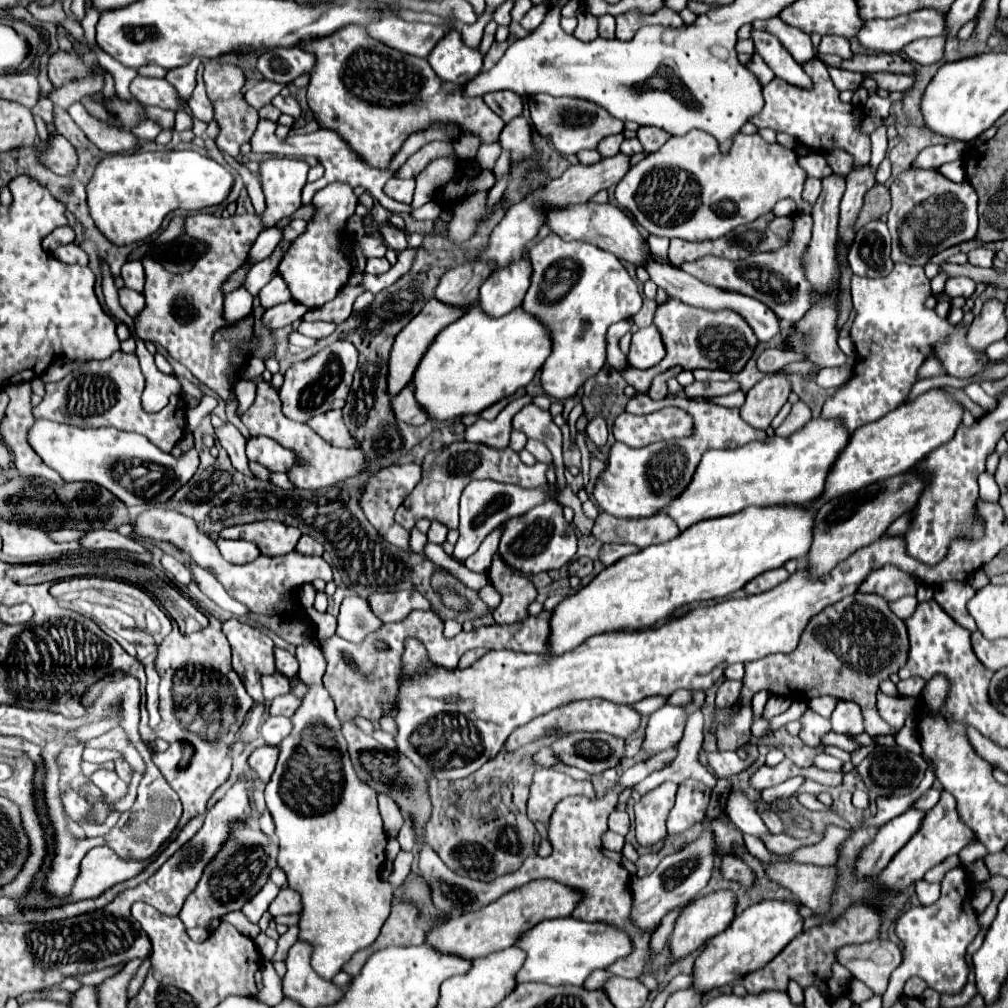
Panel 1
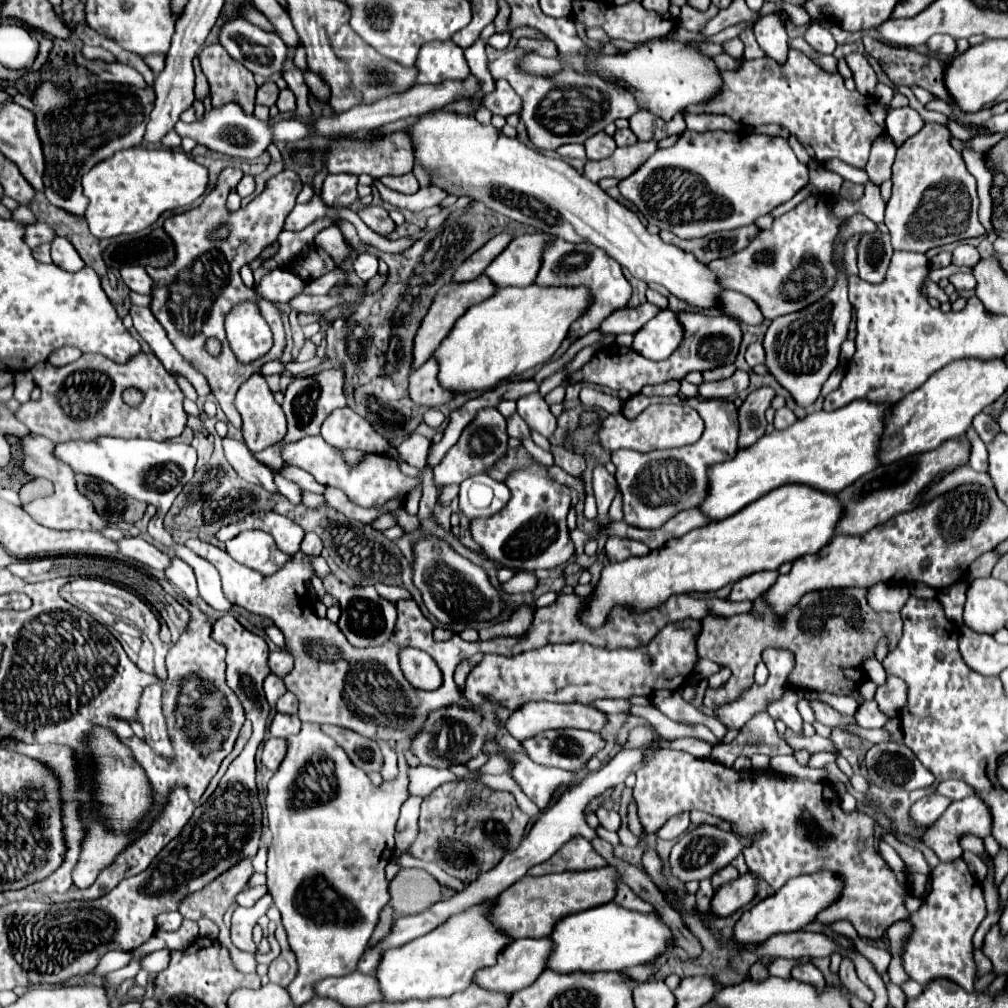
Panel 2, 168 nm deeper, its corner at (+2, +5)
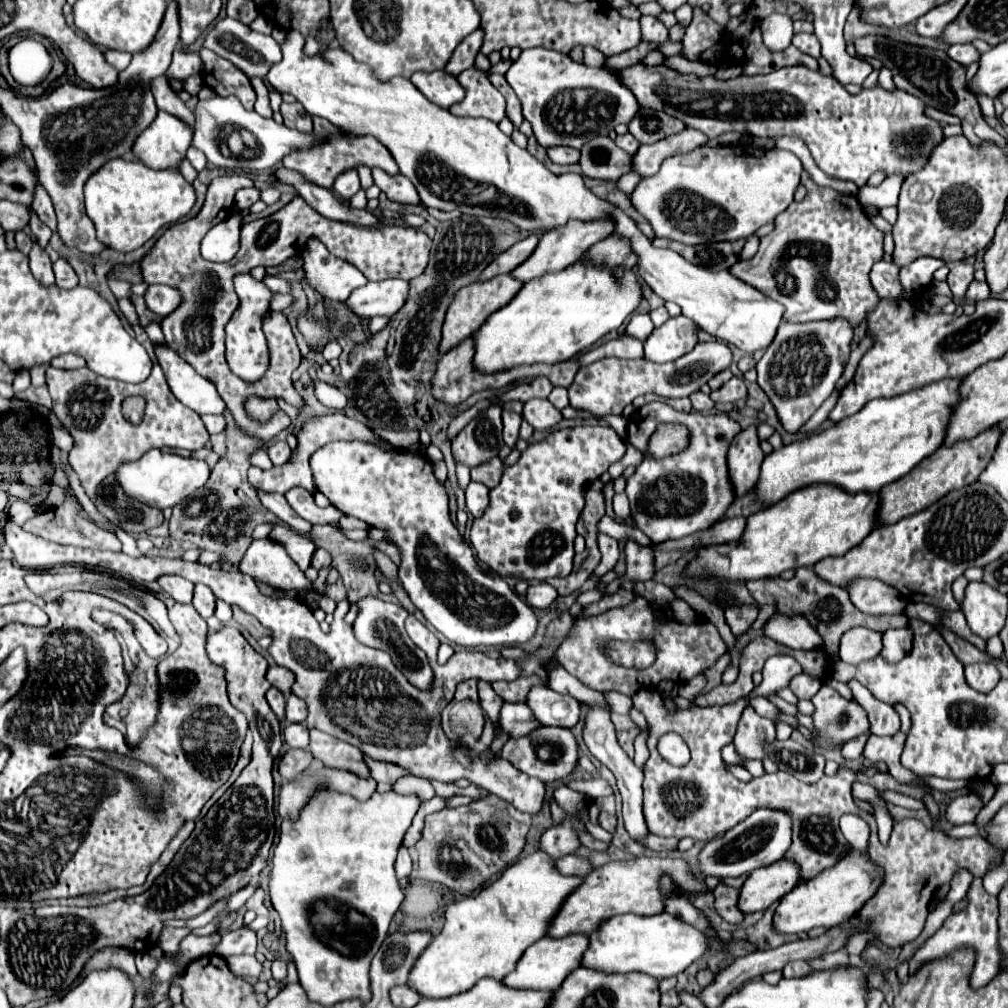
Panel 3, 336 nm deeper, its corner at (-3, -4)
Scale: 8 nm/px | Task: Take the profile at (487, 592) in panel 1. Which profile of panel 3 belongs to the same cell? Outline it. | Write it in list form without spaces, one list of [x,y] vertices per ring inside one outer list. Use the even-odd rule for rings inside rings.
[[[533,583],[527,591],[527,603],[531,607],[539,607],[539,609],[547,609],[555,599],[557,599],[557,591],[549,585],[549,583]]]

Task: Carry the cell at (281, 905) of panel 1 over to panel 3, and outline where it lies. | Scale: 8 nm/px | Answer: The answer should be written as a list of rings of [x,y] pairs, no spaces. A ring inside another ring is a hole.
[[[245,927],[241,929],[229,929],[221,933],[221,939],[215,947],[215,953],[229,959],[233,955],[255,955],[257,949],[257,935],[255,931],[249,931]]]

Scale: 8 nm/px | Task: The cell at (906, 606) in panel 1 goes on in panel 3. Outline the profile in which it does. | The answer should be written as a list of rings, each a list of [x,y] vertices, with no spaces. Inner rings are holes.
[[[855,579],[845,591],[849,593],[851,603],[869,615],[901,613],[907,605],[905,597],[897,589],[879,579]]]

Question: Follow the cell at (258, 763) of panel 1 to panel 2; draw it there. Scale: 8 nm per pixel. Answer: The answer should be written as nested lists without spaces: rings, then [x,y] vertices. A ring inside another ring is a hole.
[[[268,738],[264,742],[260,760],[262,760],[262,764],[268,770],[276,772],[278,766],[280,766],[280,762],[282,762],[282,758],[284,758],[284,754],[286,754],[286,740],[284,738]]]

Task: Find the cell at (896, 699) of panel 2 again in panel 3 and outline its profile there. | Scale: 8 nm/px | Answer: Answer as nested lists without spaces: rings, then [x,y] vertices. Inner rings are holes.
[[[849,681],[847,687],[851,689],[853,693],[853,699],[857,703],[861,703],[869,715],[869,721],[871,721],[871,733],[873,735],[879,735],[879,737],[887,737],[887,735],[895,735],[901,727],[901,721],[899,721],[899,713],[877,701],[865,687],[861,687],[861,683],[857,681]]]

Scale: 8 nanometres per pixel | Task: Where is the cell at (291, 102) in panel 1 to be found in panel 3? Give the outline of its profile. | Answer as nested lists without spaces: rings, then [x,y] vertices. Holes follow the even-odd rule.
[[[283,103],[281,105],[281,115],[283,115],[285,127],[297,129],[297,131],[303,131],[303,133],[313,131],[311,115],[301,107],[301,103]]]

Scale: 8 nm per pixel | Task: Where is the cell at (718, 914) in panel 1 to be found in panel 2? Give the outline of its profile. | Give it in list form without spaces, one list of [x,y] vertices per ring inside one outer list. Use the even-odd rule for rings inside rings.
[[[746,872],[744,876],[738,876],[736,880],[722,884],[714,892],[708,916],[726,918],[726,916],[734,914],[738,908],[746,906],[754,898],[756,886],[758,886],[758,878],[752,872]]]

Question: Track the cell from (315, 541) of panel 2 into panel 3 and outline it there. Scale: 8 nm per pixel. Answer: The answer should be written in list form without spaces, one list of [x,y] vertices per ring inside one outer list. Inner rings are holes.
[[[317,549],[315,551],[315,555],[313,555],[313,567],[319,571],[319,569],[323,569],[323,567],[331,567],[331,563],[333,563],[333,559],[331,559],[331,555],[329,555],[329,551],[325,551],[325,549]]]

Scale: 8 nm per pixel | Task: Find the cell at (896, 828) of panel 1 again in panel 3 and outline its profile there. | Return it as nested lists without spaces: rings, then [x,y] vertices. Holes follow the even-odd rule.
[[[969,793],[963,797],[957,797],[955,801],[949,803],[945,819],[953,825],[963,825],[963,823],[973,823],[977,813],[985,807],[981,797],[977,793]]]

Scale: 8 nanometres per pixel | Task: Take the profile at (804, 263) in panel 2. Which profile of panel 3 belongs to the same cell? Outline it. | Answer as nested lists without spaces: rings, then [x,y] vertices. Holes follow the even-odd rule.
[[[807,171],[801,173],[801,183],[807,187],[805,199],[801,203],[791,203],[775,219],[775,229],[761,239],[757,255],[749,261],[737,261],[731,267],[731,273],[743,279],[747,285],[785,305],[785,321],[807,323],[843,317],[853,327],[857,327],[861,321],[867,319],[869,311],[873,311],[873,307],[877,307],[881,299],[869,281],[869,271],[873,263],[883,259],[883,231],[879,231],[869,221],[863,211],[863,205],[855,195],[845,195],[831,187],[819,187],[817,183],[813,183]]]

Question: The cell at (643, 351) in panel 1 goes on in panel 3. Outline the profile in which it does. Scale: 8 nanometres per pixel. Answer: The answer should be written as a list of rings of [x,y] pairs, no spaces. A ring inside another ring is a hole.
[[[683,315],[671,317],[645,341],[645,357],[655,363],[667,363],[693,351],[697,345],[697,325]]]

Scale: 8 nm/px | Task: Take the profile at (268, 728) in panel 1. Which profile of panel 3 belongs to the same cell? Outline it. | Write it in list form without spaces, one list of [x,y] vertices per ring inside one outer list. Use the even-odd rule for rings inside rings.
[[[291,723],[283,729],[285,733],[285,743],[293,749],[307,749],[307,727],[303,723]]]

